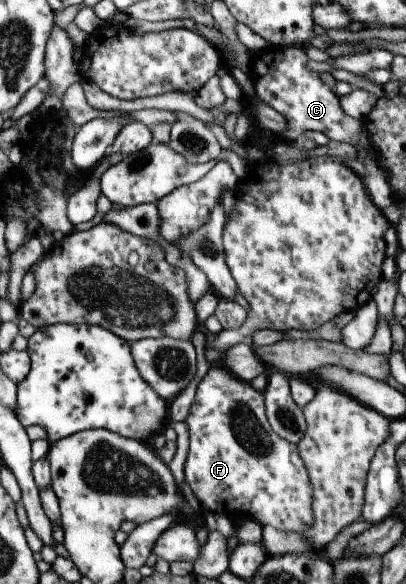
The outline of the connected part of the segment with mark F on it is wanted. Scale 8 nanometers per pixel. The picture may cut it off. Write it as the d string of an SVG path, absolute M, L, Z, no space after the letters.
M212 364L206 371L206 374L200 379L196 385L193 402L189 409L189 415L184 420L188 427L188 450L183 464L184 481L189 485L191 493L198 501L198 505L202 512L214 511L224 515L229 520L251 519L261 526L270 525L272 528L286 531L304 533L304 530L312 524L313 514L311 509L312 502L312 485L308 480L305 464L297 451L296 444L291 444L287 440L280 438L271 428L267 421L264 410L263 394L259 390L253 389L247 382L233 377L221 365Z

